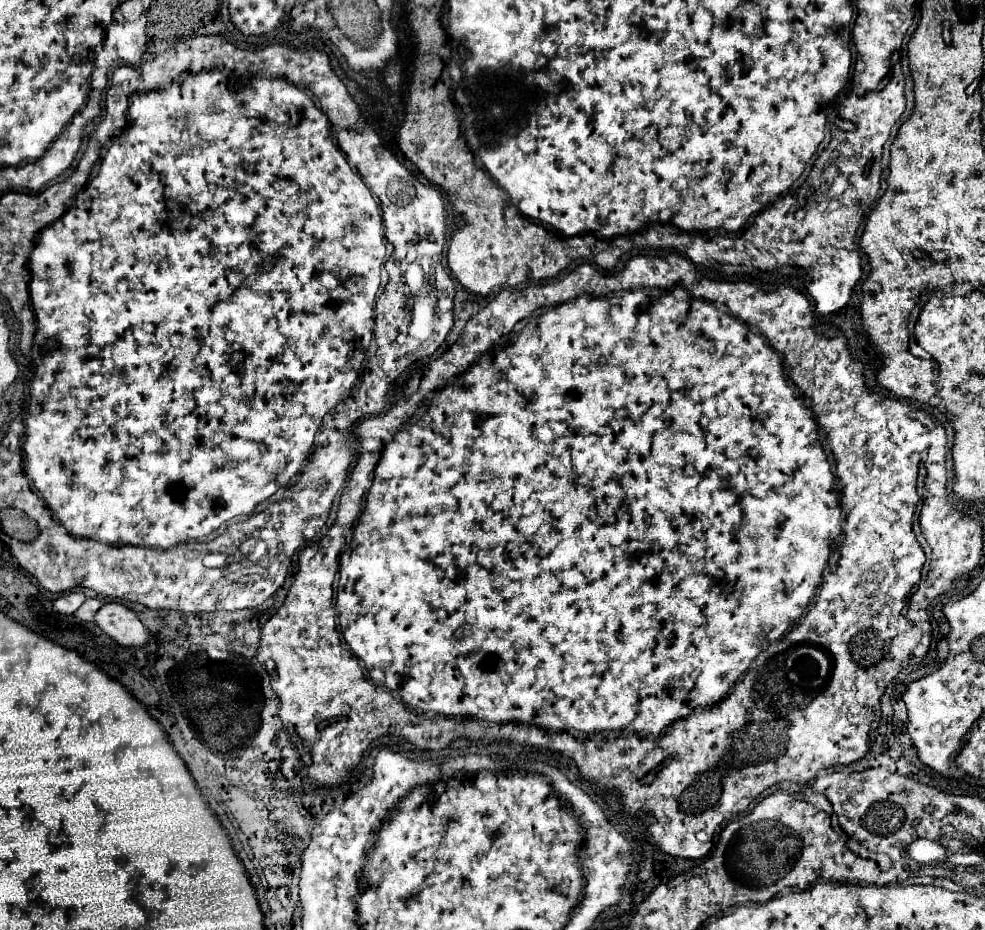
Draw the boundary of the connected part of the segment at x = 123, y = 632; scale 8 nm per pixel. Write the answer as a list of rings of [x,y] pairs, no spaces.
[[[117,602],[103,604],[95,614],[95,624],[123,646],[145,646],[149,640],[149,632],[137,614]]]

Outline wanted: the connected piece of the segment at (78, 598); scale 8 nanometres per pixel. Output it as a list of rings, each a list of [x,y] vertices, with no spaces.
[[[67,592],[67,594],[63,594],[61,598],[57,598],[53,602],[53,608],[59,614],[73,614],[83,602],[85,602],[85,594],[83,592]]]

